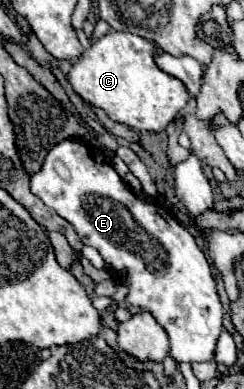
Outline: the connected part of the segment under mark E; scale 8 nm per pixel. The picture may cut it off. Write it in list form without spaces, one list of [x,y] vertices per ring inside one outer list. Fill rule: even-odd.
[[[64,139],[64,143],[58,143],[48,151],[40,173],[30,177],[30,189],[44,201],[44,205],[54,209],[74,227],[84,245],[94,247],[102,255],[106,269],[118,283],[128,285],[126,301],[132,307],[140,307],[140,311],[148,311],[156,323],[164,327],[170,339],[170,355],[176,363],[212,359],[218,335],[222,331],[222,303],[216,293],[216,281],[212,277],[210,263],[206,261],[196,239],[174,217],[170,217],[160,205],[138,197],[122,181],[104,155],[74,139]]]

